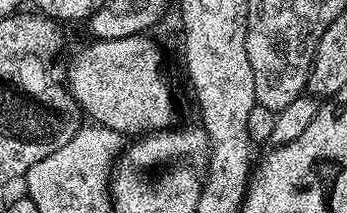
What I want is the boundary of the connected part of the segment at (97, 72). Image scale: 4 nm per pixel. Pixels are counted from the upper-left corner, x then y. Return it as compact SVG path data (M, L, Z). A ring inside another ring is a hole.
M141 34L120 37L118 40L99 39L90 41L83 51L75 53L74 60L66 71L65 82L68 84L71 99L94 118L91 120L97 126L120 131L123 136L130 137L135 133L161 131L175 122L174 95L170 92L170 83L166 80L165 73L162 72L162 55L158 52L157 45L148 38L150 37Z

